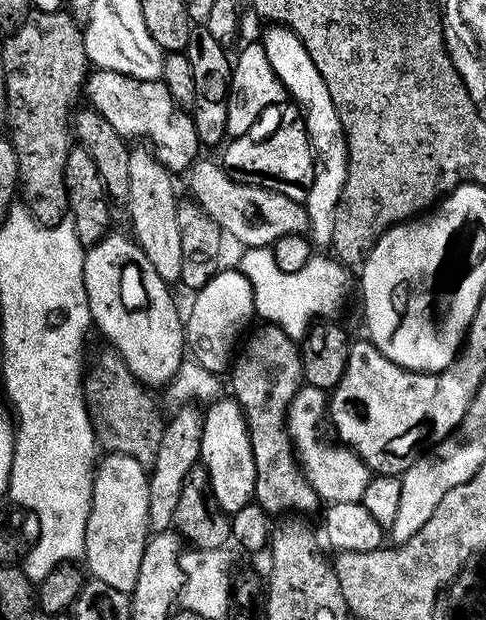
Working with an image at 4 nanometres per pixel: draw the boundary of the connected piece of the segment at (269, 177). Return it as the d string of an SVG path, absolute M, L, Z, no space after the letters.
M289 107L284 109L286 112L281 116L281 125L270 136L262 140L252 140L253 136L249 134L232 137L225 153L219 157L219 163L234 180L242 184L254 184L257 188L266 188L269 192L278 192L292 200L304 202L313 185L313 152L301 109Z

